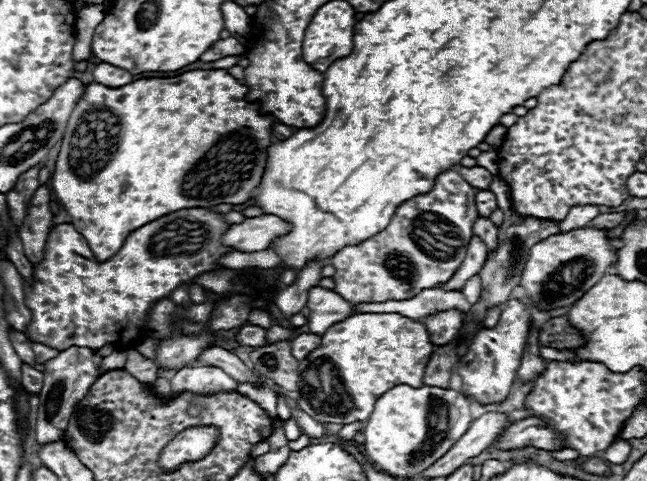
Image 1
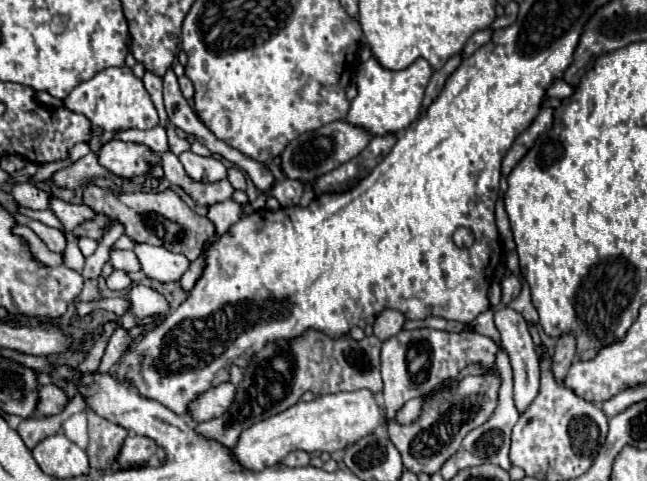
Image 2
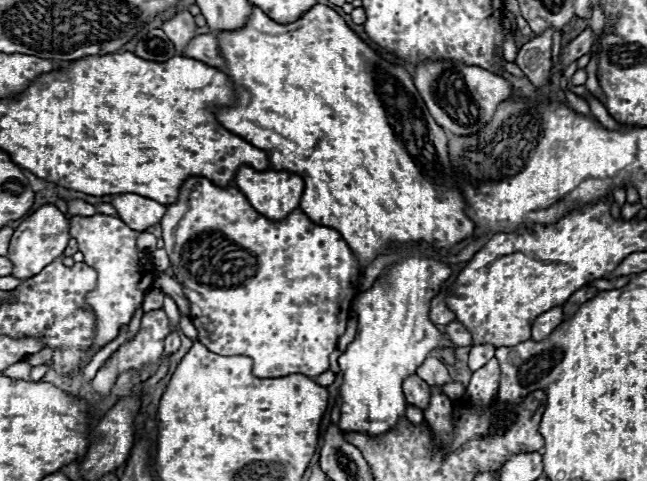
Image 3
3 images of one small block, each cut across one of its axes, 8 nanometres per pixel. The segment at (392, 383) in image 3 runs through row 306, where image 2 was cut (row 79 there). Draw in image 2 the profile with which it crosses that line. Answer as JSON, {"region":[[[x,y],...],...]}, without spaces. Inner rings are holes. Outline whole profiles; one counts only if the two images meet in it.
{"region":[[[374,56],[364,62],[356,72],[358,96],[350,102],[348,122],[366,128],[372,136],[382,136],[388,132],[402,132],[420,114],[426,84],[432,76],[432,68],[424,58],[418,58],[404,70],[388,70]]]}

